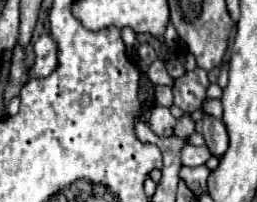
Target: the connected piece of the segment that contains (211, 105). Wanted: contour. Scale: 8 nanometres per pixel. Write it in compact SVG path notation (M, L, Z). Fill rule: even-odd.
M205 99L201 109L203 109L203 115L213 115L213 117L221 117L223 115L219 99Z

